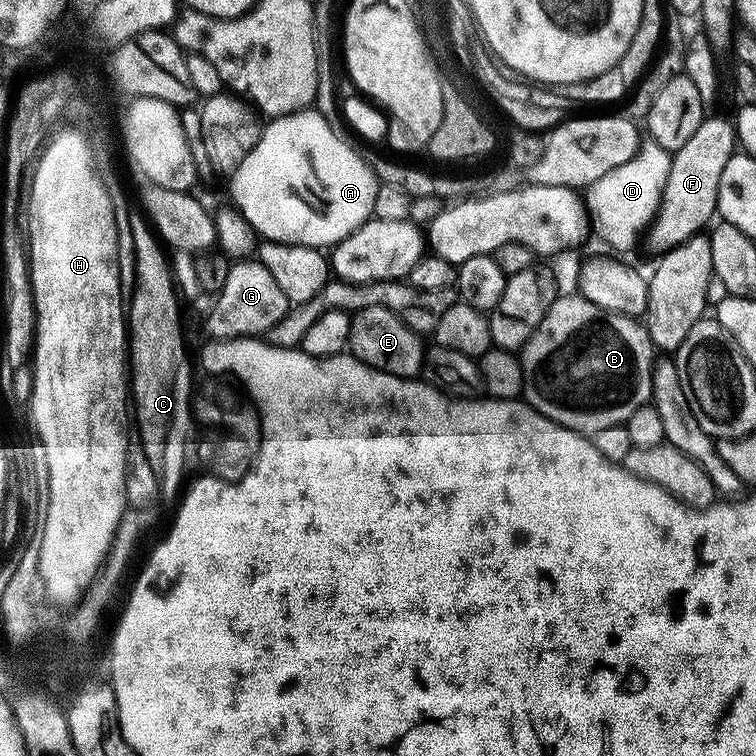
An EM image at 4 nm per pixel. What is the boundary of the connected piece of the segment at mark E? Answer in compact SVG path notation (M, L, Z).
M366 306L357 312L351 313L350 338L347 351L356 356L366 366L382 370L386 374L395 376L407 376L416 378L421 375L424 367L424 354L426 344L423 344L421 333L415 332L408 325L399 312L391 308L378 306Z

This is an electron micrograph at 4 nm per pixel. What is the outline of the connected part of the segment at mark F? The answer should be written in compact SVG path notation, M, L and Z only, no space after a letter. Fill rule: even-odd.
M709 115L698 126L698 130L694 130L694 138L690 138L686 146L672 153L672 166L654 226L667 249L686 243L689 238L703 233L713 223L718 212L718 182L722 178L722 170L726 170L726 162L730 162L737 148L733 121Z

